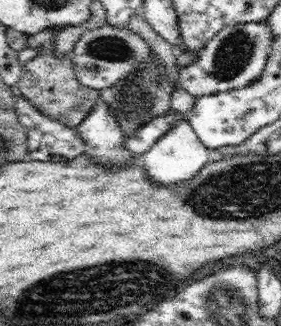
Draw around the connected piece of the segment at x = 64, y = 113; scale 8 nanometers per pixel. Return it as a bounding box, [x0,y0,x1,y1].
[16,45,100,128]

